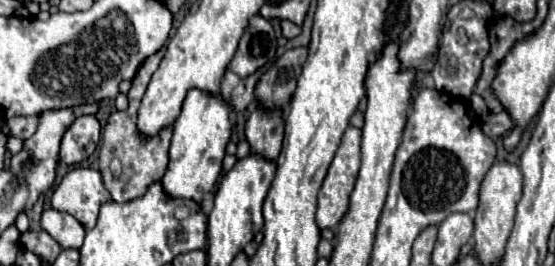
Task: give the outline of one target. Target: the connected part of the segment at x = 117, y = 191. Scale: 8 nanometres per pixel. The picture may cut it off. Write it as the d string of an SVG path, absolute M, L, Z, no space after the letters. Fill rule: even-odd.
M165 46L159 48L155 54L151 54L141 64L141 68L137 70L137 76L133 78L133 86L127 94L129 108L125 112L113 112L107 118L107 124L103 128L103 146L101 146L101 152L99 152L99 170L101 170L101 176L103 176L105 188L111 192L111 198L115 202L127 202L127 200L133 200L135 196L143 196L151 182L163 178L163 174L167 170L167 164L169 164L169 144L171 144L173 128L165 126L157 136L151 136L151 138L145 138L137 128L137 110L141 106L141 98L145 94L145 88L147 88L153 72L157 70L163 54L165 54ZM113 158L119 158L121 164L123 164L123 170L121 170L119 176L113 176L113 172L111 172L111 160Z

